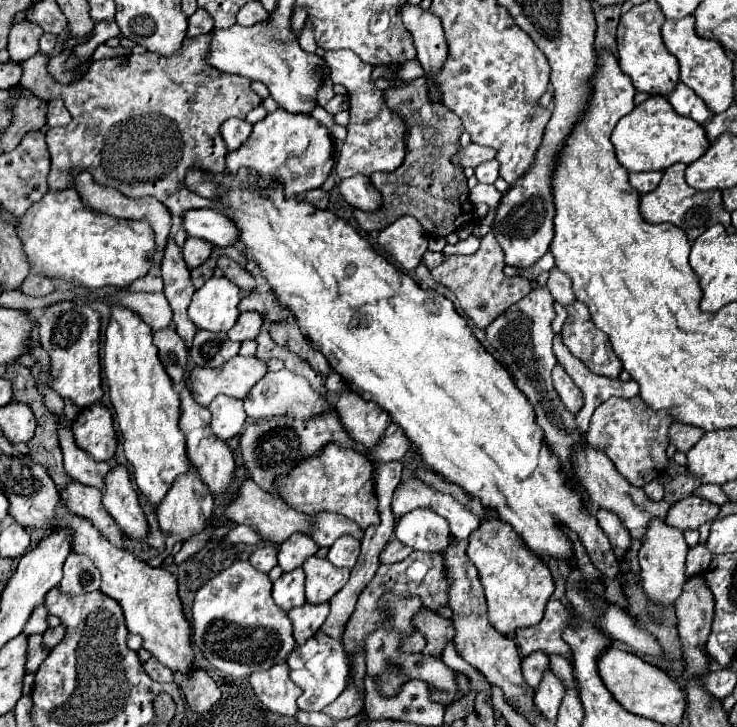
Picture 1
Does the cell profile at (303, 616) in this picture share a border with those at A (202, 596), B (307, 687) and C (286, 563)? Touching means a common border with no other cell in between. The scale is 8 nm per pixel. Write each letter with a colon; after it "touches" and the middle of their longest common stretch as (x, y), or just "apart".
A: touches (292, 628)
B: touches (307, 639)
C: apart

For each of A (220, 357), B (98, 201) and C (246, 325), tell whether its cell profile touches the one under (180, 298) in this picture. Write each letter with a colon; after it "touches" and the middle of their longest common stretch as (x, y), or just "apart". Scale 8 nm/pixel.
A: touches (193, 338)
B: touches (161, 254)
C: apart

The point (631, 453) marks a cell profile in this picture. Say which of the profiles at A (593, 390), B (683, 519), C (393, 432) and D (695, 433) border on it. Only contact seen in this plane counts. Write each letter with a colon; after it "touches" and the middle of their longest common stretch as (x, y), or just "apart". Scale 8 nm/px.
A: touches (606, 400)
B: apart
C: apart
D: touches (668, 431)

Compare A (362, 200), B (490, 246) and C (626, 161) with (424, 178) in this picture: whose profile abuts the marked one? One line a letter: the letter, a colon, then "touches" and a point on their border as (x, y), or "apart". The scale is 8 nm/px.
A: touches (381, 199)
B: apart
C: apart

